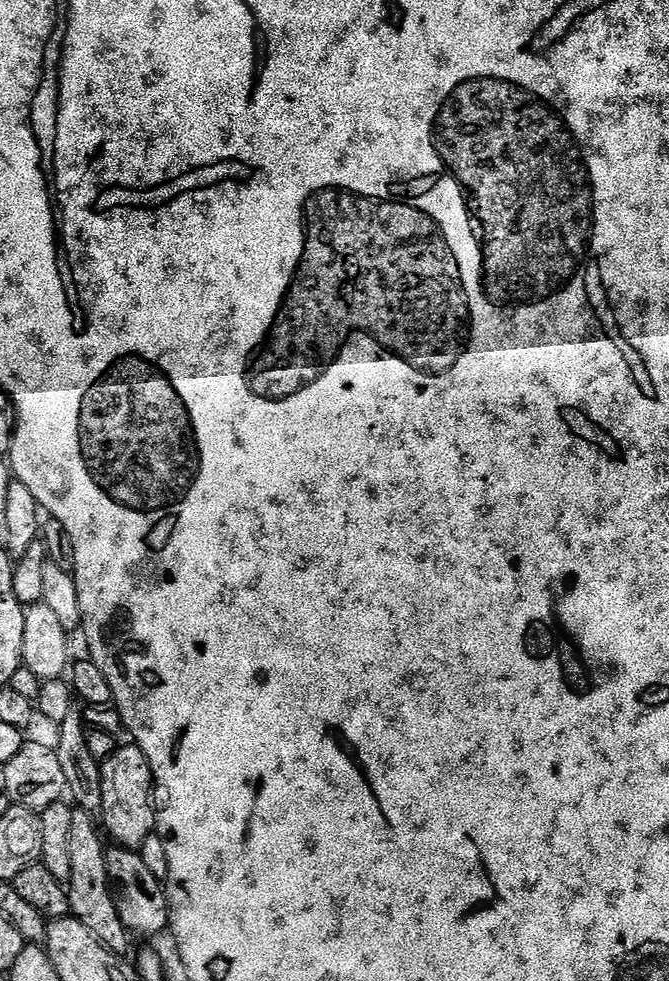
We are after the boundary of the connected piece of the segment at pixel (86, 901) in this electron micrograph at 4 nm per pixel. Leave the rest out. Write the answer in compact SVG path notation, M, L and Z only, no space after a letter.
M76 810L70 825L70 878L66 887L72 907L71 915L82 922L82 926L91 930L98 942L105 944L114 953L124 954L128 948L130 933L118 914L112 881L108 879L105 837L97 821L95 824L92 820L95 820L93 813Z

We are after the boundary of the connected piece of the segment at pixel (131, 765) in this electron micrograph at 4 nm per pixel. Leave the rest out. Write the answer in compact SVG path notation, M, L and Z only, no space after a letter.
M135 743L117 747L110 758L106 758L100 765L102 770L102 810L99 815L102 820L102 828L110 837L111 843L121 848L140 849L142 842L150 838L158 828L158 808L152 805L152 792L154 793L154 781L150 762L146 754L137 748Z

